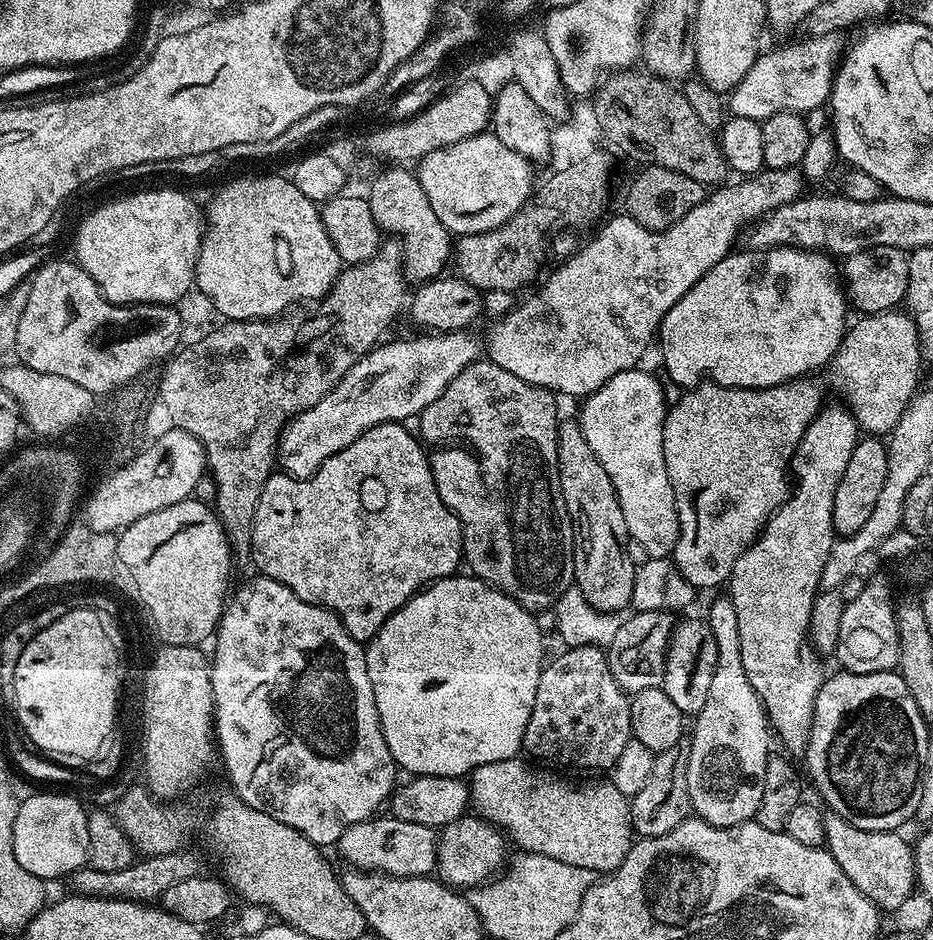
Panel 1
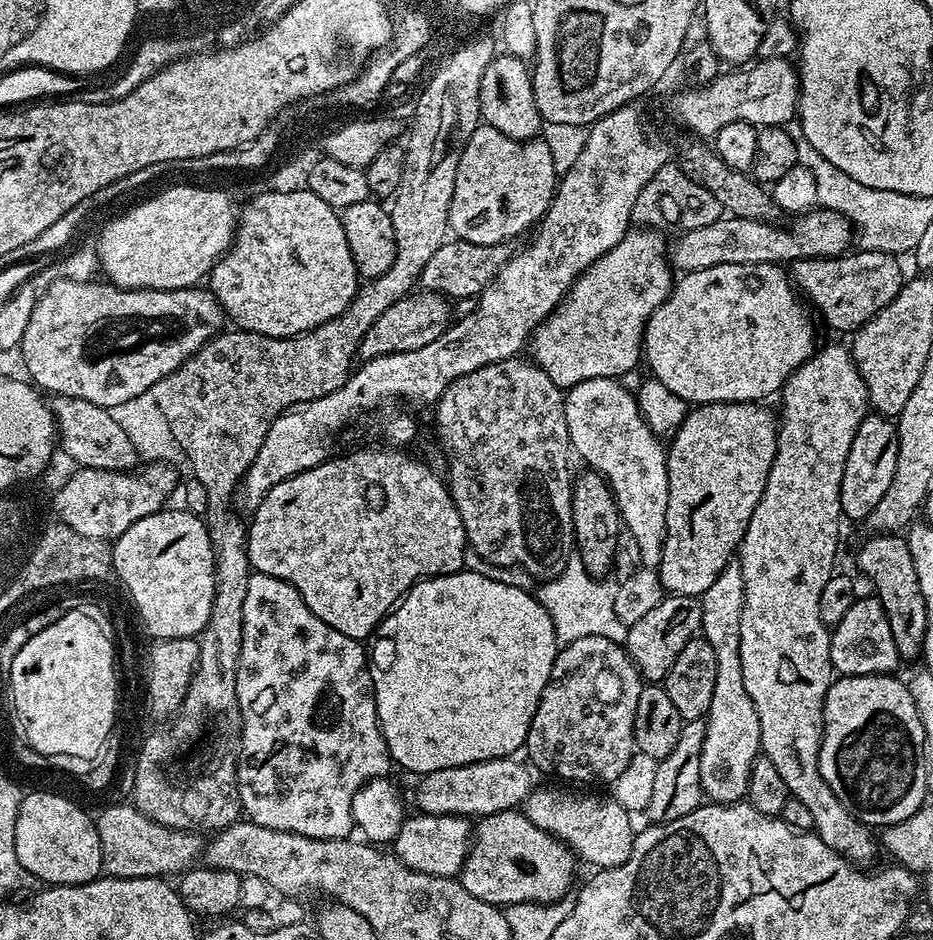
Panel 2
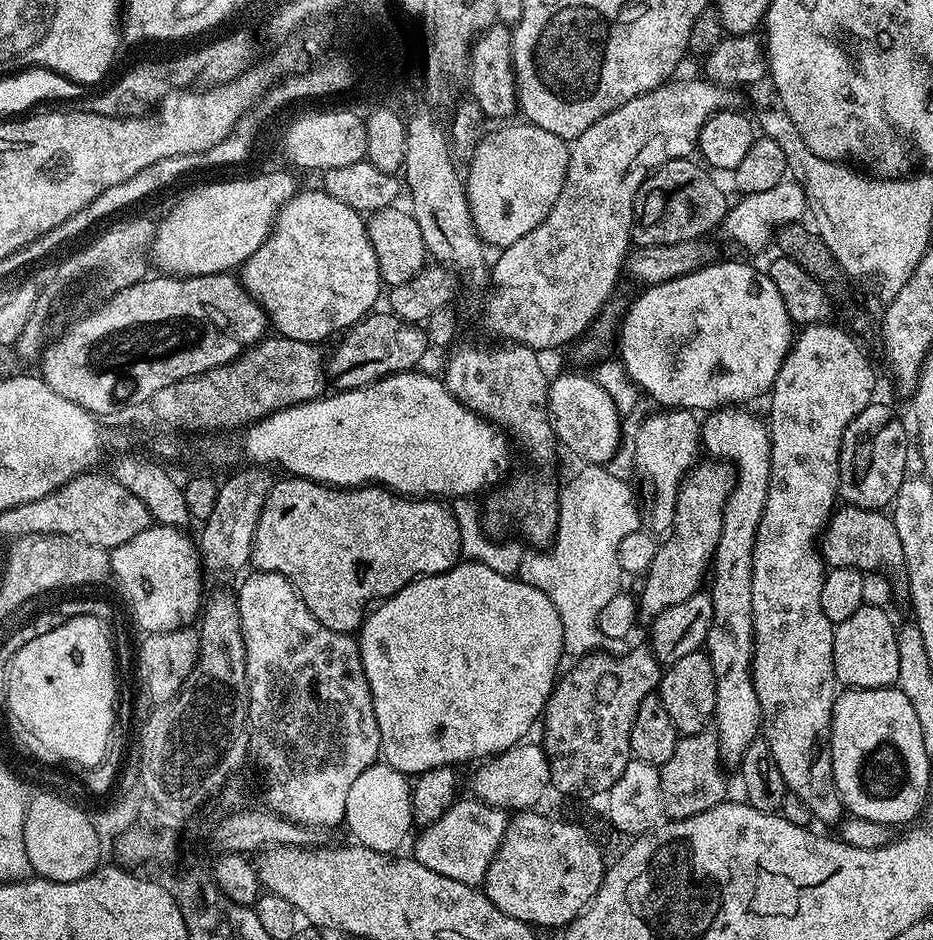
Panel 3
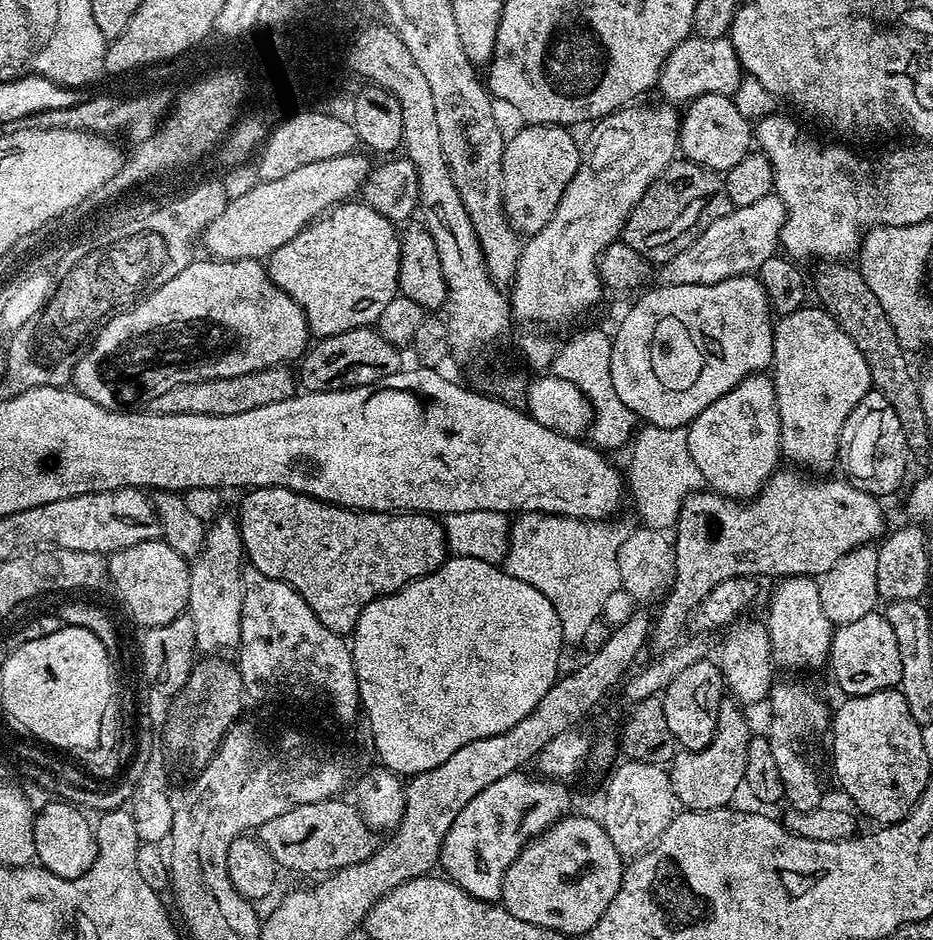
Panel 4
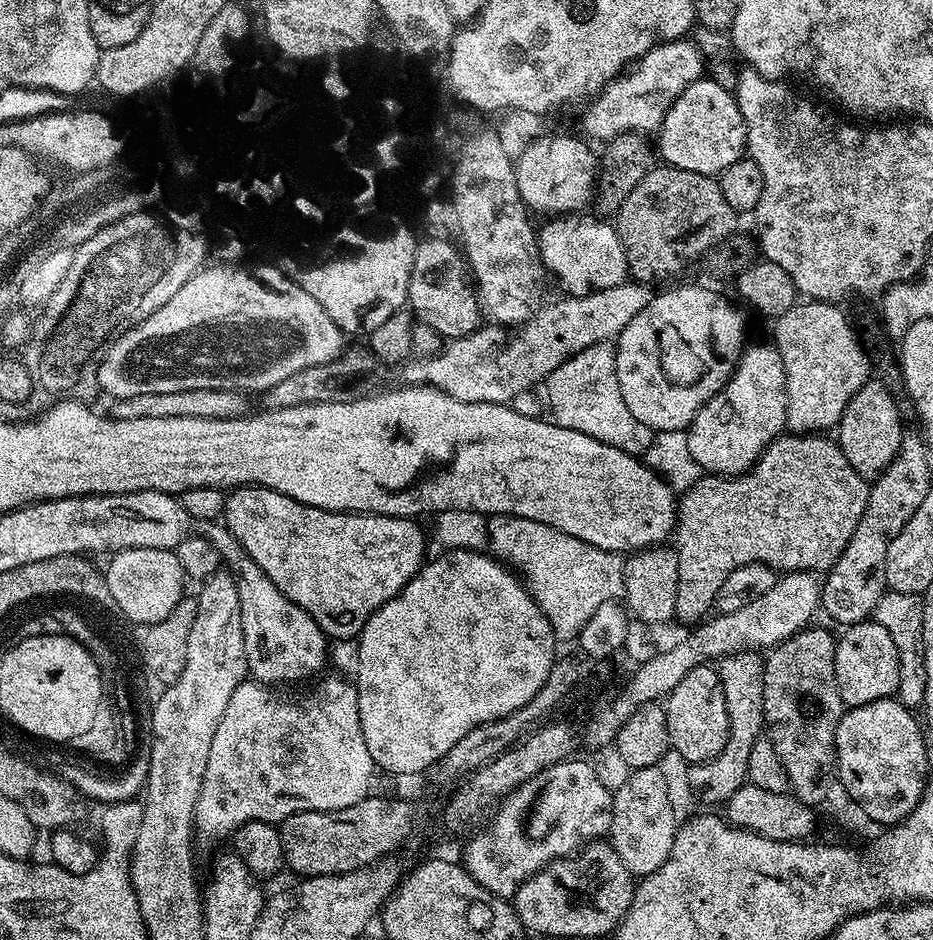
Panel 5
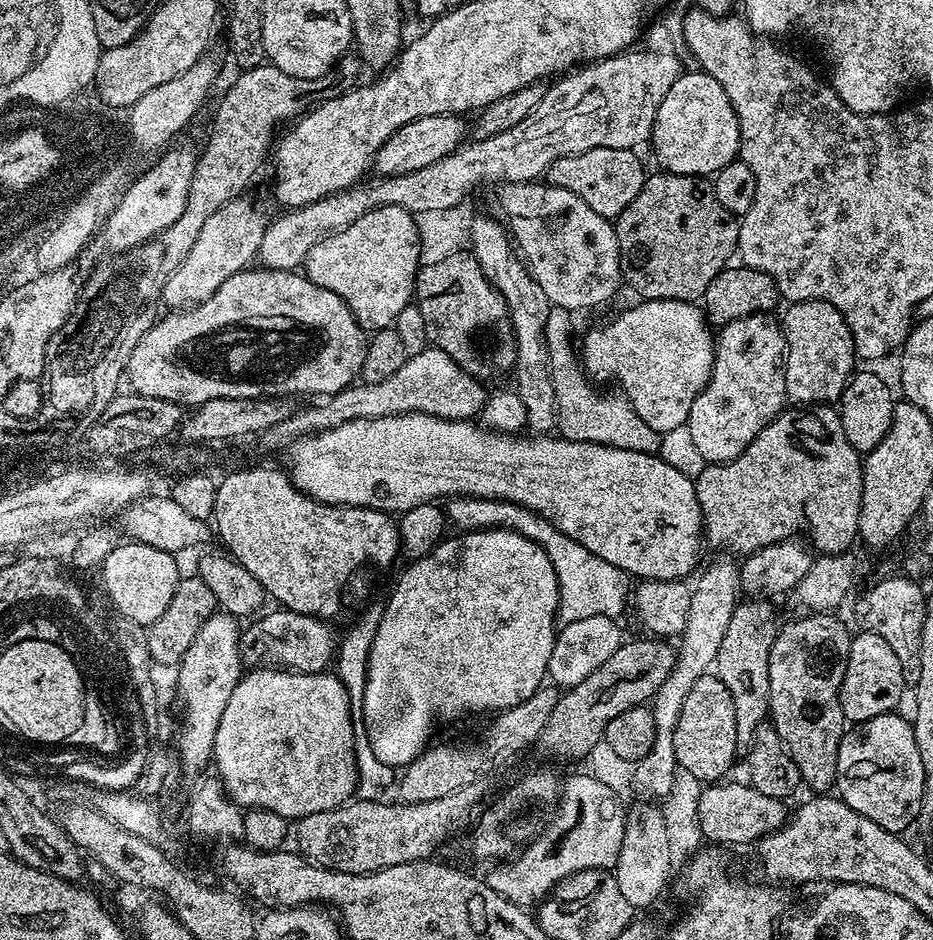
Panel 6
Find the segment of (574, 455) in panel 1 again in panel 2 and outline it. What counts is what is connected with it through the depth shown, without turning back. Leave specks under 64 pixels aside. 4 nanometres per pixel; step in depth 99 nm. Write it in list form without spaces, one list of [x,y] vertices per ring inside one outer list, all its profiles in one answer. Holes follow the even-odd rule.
[[[584,470],[581,476],[577,475],[572,481],[572,534],[575,551],[589,574],[597,578],[608,574],[612,563],[618,560],[622,521],[612,489],[599,472]]]

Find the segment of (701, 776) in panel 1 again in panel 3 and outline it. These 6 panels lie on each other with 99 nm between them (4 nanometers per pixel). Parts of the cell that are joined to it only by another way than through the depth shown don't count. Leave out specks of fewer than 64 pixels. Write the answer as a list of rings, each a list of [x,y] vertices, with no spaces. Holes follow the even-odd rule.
[[[725,406],[715,409],[711,414],[705,415],[702,420],[702,448],[710,455],[720,460],[732,460],[736,467],[736,480],[731,485],[728,497],[724,503],[724,525],[720,531],[720,541],[716,544],[714,557],[714,571],[710,576],[712,588],[710,595],[714,614],[712,625],[708,631],[706,651],[716,679],[716,714],[714,717],[714,731],[720,739],[720,758],[725,765],[739,765],[742,754],[746,754],[746,746],[757,739],[762,728],[760,703],[758,694],[754,690],[752,681],[752,649],[754,637],[752,634],[752,555],[756,549],[756,535],[760,519],[766,506],[770,474],[772,473],[772,437],[768,434],[768,425],[752,412],[747,412],[744,406]]]

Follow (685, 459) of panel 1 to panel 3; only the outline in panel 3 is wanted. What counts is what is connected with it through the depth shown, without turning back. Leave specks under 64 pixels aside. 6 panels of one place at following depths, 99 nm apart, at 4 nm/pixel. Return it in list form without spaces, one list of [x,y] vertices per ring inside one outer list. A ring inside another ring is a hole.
[[[700,466],[693,467],[690,477],[684,480],[677,498],[676,513],[671,527],[672,533],[667,537],[669,540],[665,544],[663,541],[657,547],[654,562],[650,562],[648,571],[642,577],[644,589],[641,590],[640,596],[638,595],[638,612],[641,617],[655,618],[658,614],[662,614],[662,610],[666,610],[670,606],[678,606],[678,602],[686,602],[686,598],[701,591],[703,584],[700,583],[703,580],[705,583],[706,573],[716,555],[716,544],[720,541],[720,531],[724,525],[724,503],[730,491],[729,482],[729,477],[728,480],[724,477],[722,469],[700,468]]]

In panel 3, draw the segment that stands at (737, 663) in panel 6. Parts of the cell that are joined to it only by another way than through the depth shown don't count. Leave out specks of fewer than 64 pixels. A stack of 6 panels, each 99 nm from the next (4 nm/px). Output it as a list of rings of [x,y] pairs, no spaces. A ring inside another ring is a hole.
[[[716,731],[680,736],[674,746],[674,754],[670,754],[670,762],[659,765],[659,769],[663,815],[668,820],[685,820],[725,803],[728,780],[724,777],[726,768],[720,758],[720,739]]]

